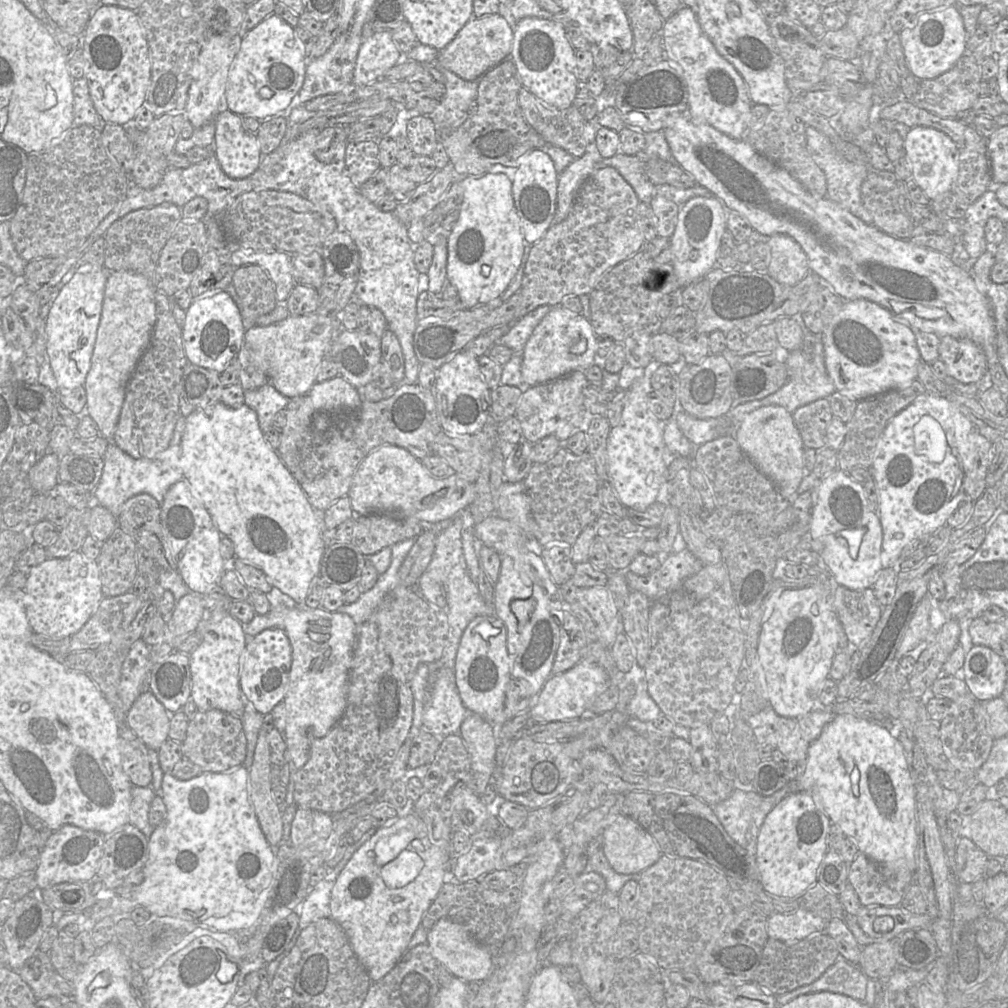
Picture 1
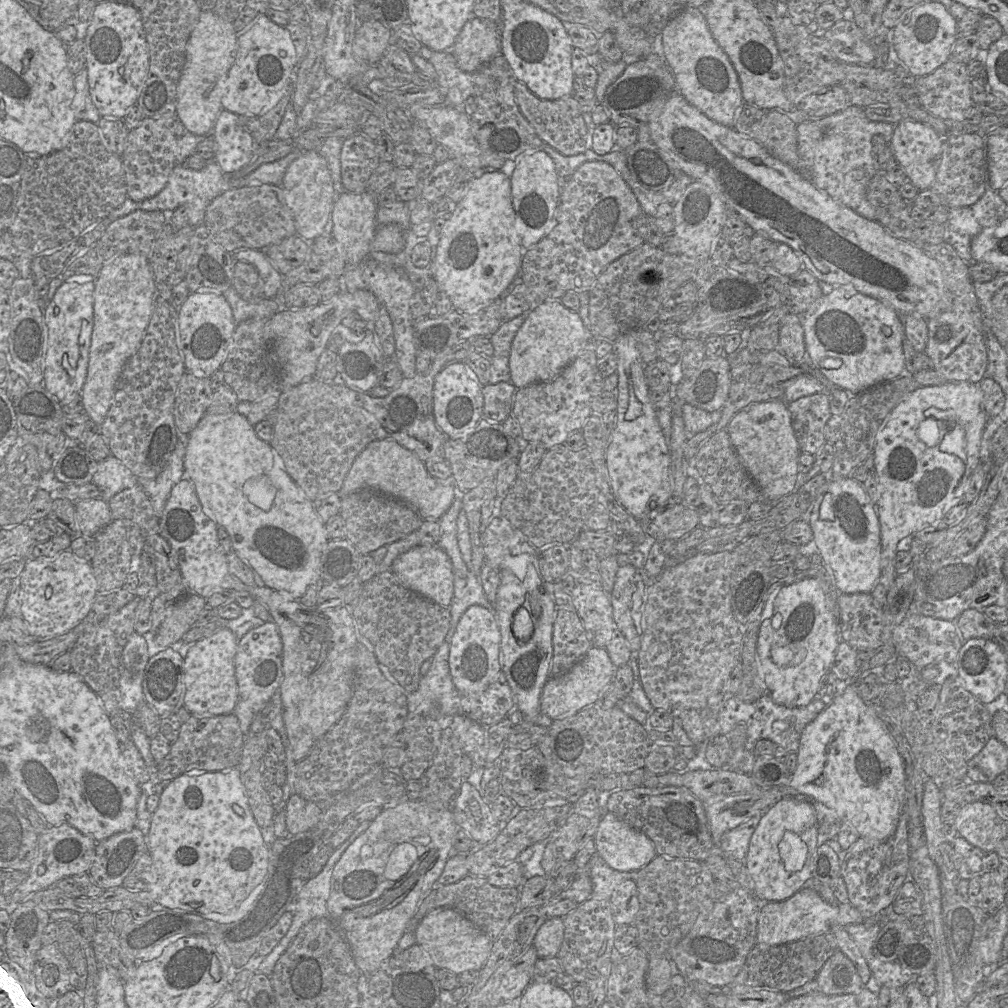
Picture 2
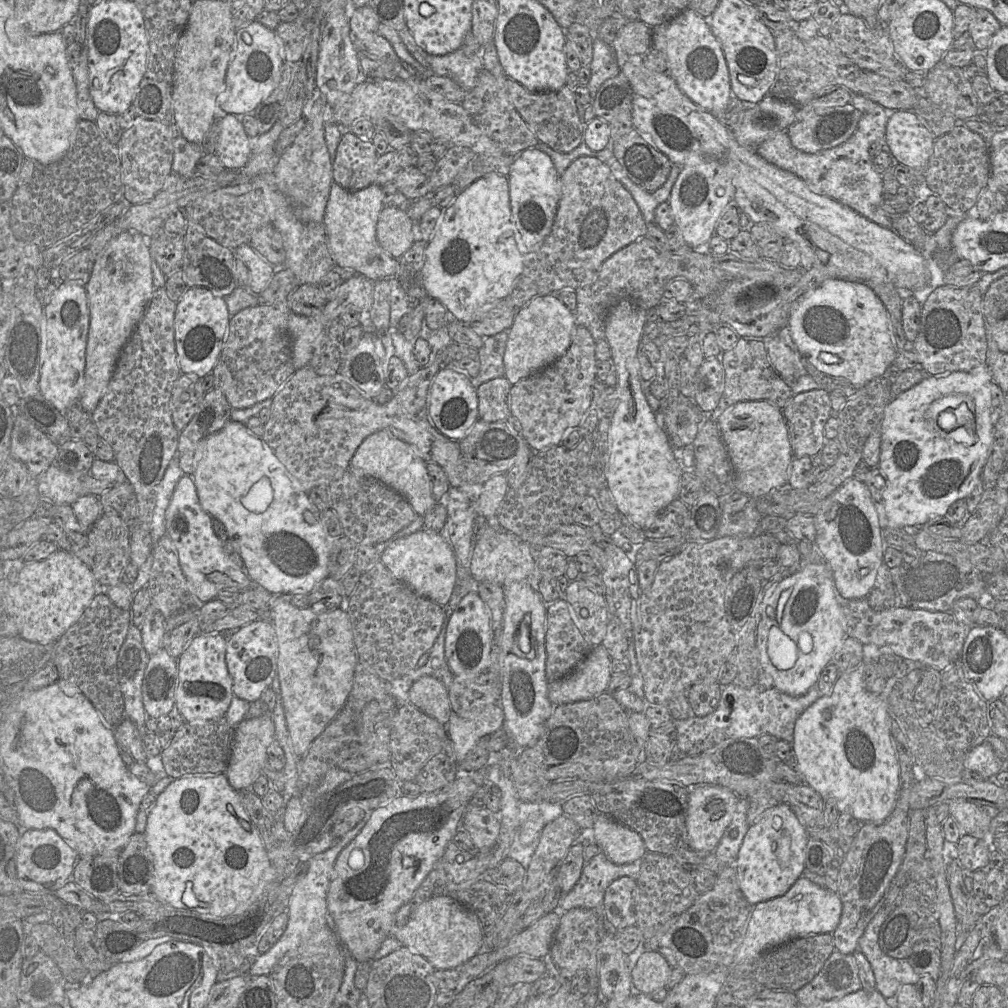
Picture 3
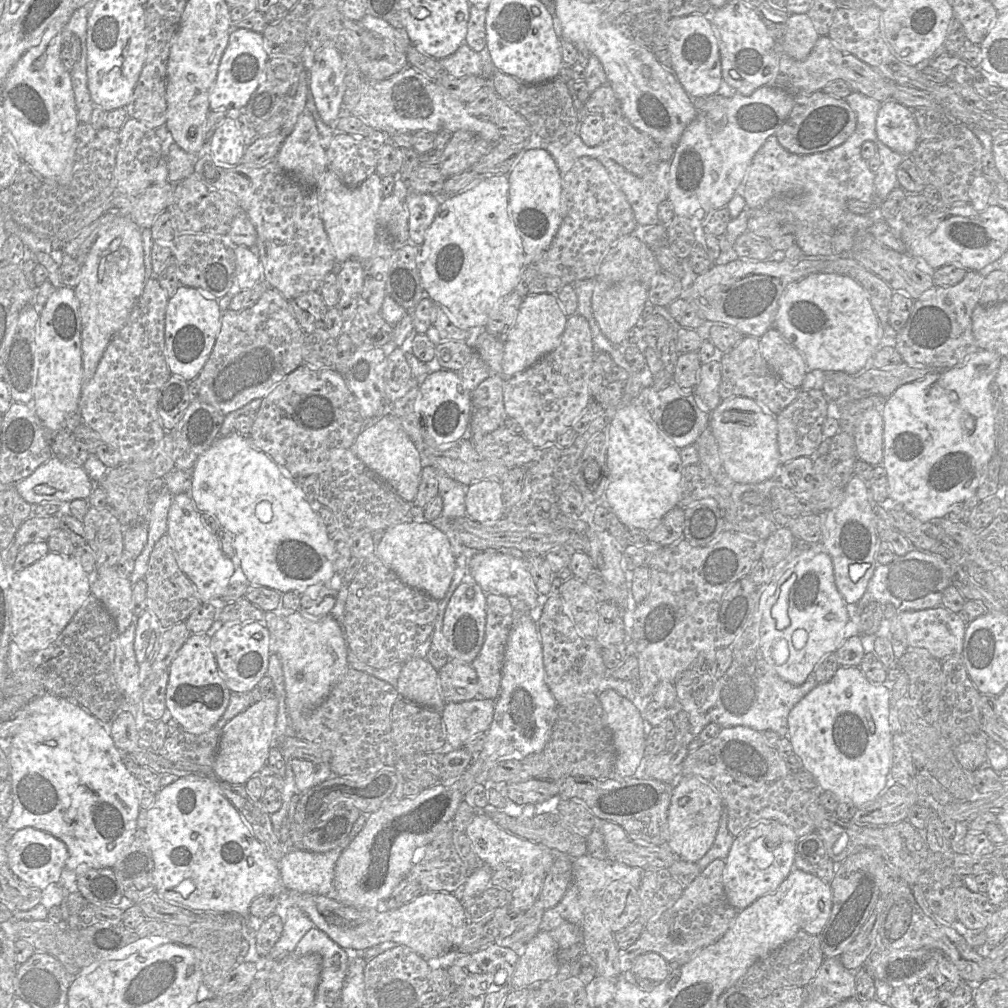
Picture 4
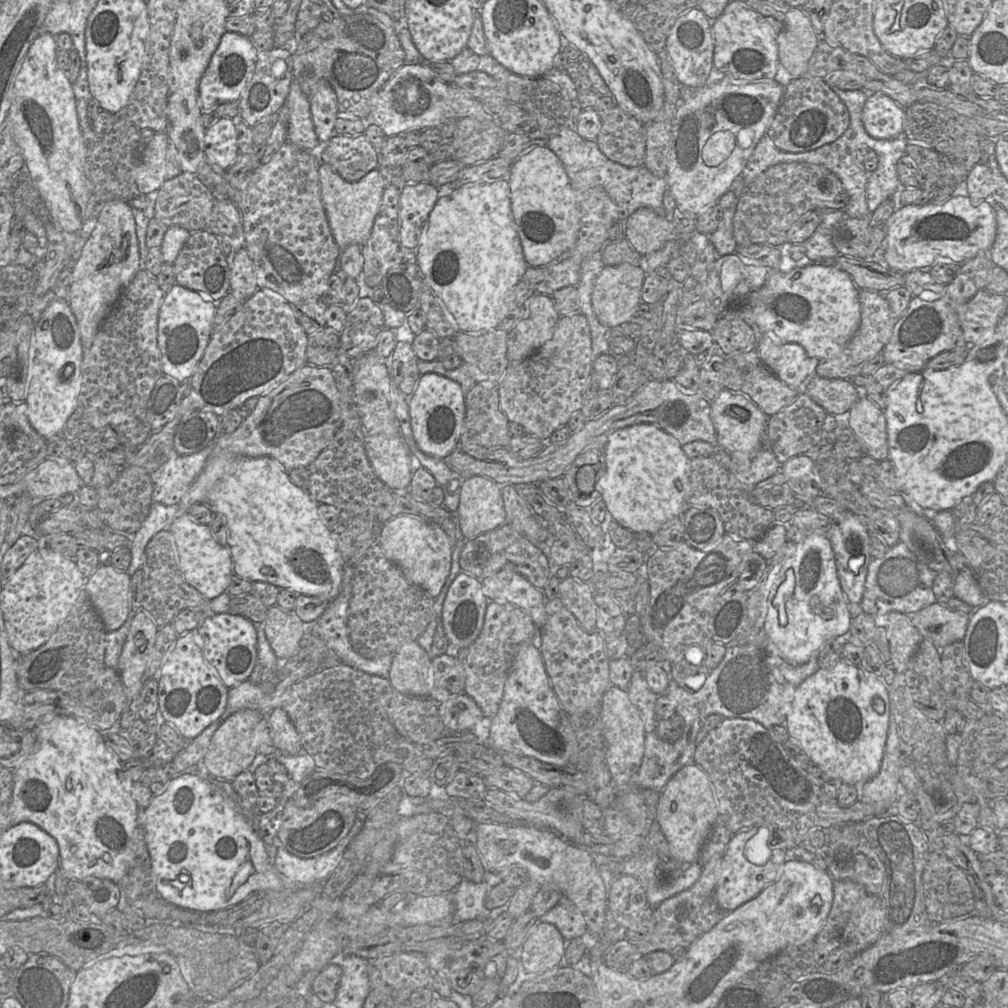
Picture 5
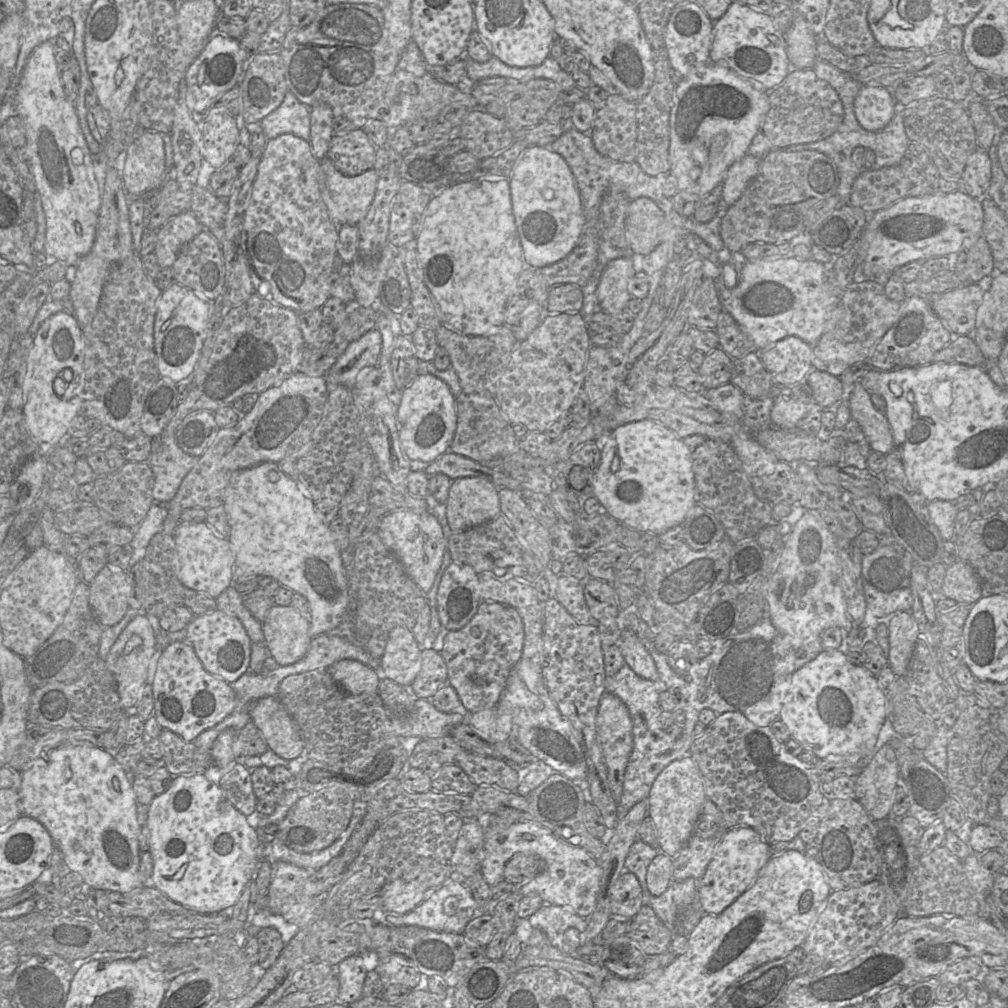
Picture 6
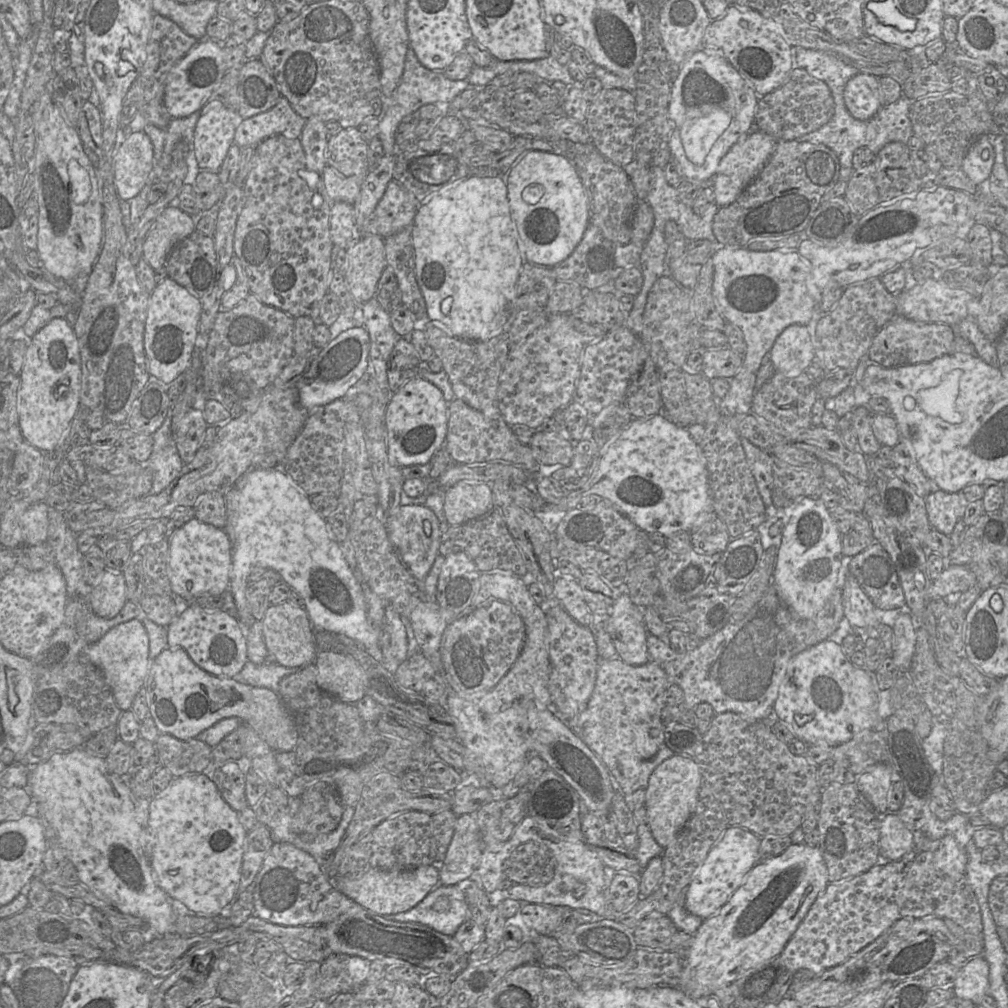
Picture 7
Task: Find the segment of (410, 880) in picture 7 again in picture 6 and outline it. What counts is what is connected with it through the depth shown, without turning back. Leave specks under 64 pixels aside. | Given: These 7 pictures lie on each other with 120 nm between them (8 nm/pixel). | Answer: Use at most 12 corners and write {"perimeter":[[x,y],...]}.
{"perimeter":[[394,880],[378,895],[384,911],[404,914],[428,894],[417,882]]}

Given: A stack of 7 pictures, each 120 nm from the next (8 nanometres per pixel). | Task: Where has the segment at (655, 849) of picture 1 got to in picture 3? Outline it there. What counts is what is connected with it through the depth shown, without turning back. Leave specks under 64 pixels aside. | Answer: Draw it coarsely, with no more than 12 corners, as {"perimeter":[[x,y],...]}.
{"perimeter":[[601,812],[591,836],[616,864],[648,852],[638,832]]}

